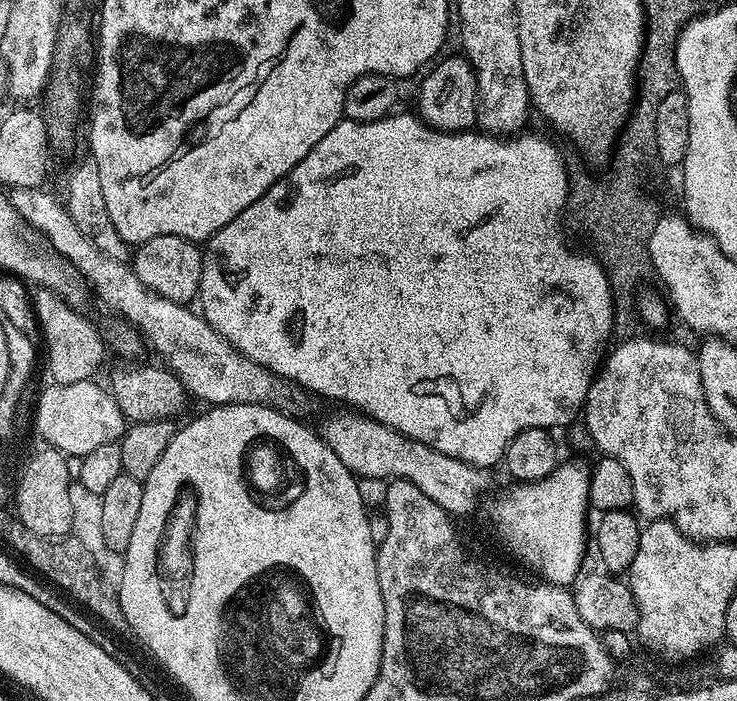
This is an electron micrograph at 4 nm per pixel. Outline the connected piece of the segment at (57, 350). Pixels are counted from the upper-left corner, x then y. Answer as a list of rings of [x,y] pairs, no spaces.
[[[36,288],[31,293],[30,303],[40,324],[42,344],[48,347],[48,372],[57,384],[73,384],[93,379],[104,360],[104,340],[100,332],[69,304],[63,296],[48,288]]]

